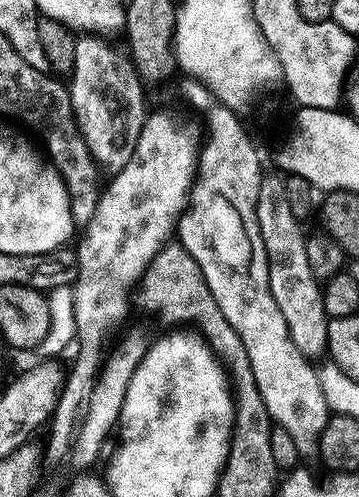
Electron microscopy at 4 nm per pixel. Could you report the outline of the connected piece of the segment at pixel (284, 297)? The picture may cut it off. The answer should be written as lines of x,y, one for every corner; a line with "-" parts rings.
264,174
259,183
255,207
261,241
267,254
269,289
273,293
273,301
277,301
277,309
281,309
281,317
285,317
285,325
289,329
289,337
293,337
293,345
297,345
303,355
314,357
327,349
328,318
323,308
321,283
313,277
313,269
309,269
305,254
307,235
299,228
302,227
301,220
289,209
289,197
285,197
283,184
284,176
274,174

